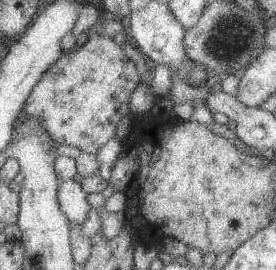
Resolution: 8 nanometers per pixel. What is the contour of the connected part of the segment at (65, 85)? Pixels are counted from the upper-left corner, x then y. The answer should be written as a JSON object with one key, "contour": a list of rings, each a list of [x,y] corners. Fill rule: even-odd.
{"contour":[[[92,36],[79,49],[64,51],[62,56],[42,74],[26,100],[23,114],[36,120],[48,130],[52,141],[59,145],[75,146],[81,152],[94,154],[109,140],[116,138],[116,127],[124,117],[133,117],[130,110],[131,95],[140,82],[140,75],[134,62],[127,58],[125,51],[108,36]]]}

